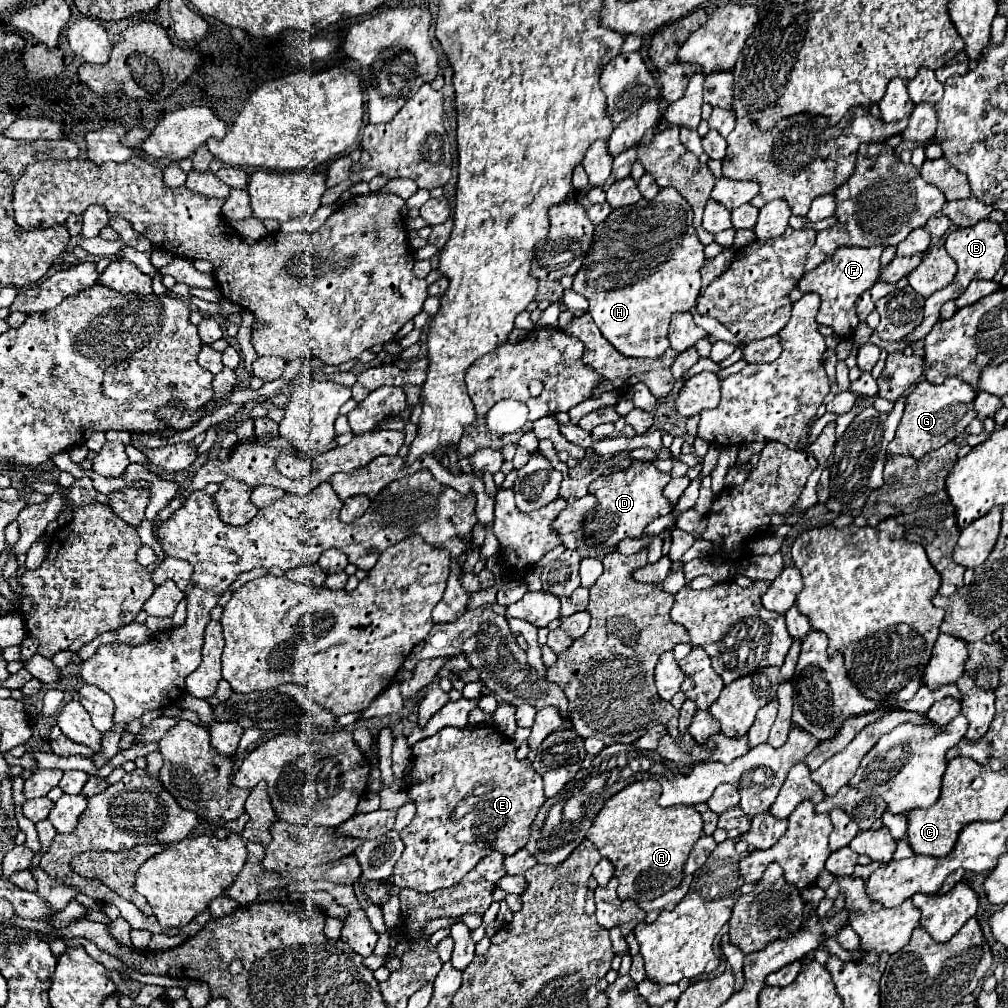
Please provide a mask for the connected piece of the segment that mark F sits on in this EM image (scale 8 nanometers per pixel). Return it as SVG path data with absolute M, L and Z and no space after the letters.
M840 247L830 261L824 261L814 271L806 273L802 281L798 283L798 289L802 293L818 293L820 295L820 311L816 315L816 321L822 325L828 325L834 329L834 333L842 339L848 339L854 335L858 327L858 315L856 315L856 299L870 289L880 275L880 255L884 247Z

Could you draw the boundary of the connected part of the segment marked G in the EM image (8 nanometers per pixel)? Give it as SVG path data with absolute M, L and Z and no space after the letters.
M948 377L942 385L920 381L912 389L912 393L906 397L904 417L900 421L894 441L888 445L888 459L896 455L922 459L926 453L946 445L948 441L958 439L968 427L968 423L976 417L976 411L972 405L974 395L976 395L976 389L956 377Z

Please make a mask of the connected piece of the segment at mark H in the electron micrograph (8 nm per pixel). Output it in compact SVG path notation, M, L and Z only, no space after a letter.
M662 189L654 201L640 199L636 205L614 209L614 211L610 213L610 217L594 229L594 239L592 239L590 251L586 253L586 259L582 261L582 267L580 267L580 271L576 273L576 277L574 277L574 287L572 287L572 289L574 289L576 293L584 295L584 297L590 301L588 313L592 315L596 327L600 329L600 333L602 333L622 355L628 355L628 357L660 357L660 355L668 349L668 325L670 325L672 313L690 311L690 309L696 305L696 299L698 299L698 293L700 293L700 267L702 267L702 265L704 265L704 245L698 241L696 231L694 231L694 227L692 227L692 207L686 203L686 199L682 199L682 195L678 195L678 191L674 191L674 189Z

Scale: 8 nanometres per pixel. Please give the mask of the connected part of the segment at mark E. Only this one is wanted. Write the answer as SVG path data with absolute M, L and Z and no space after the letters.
M446 727L432 737L418 741L412 751L414 765L404 777L404 787L408 789L408 797L416 803L416 815L400 833L406 849L393 869L392 883L396 887L408 887L422 893L446 889L456 885L468 871L476 867L480 859L490 855L490 851L514 855L528 843L532 823L546 797L542 791L542 777L528 761L516 759L512 741L486 727Z

